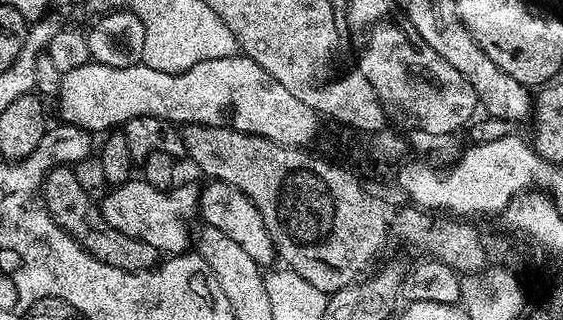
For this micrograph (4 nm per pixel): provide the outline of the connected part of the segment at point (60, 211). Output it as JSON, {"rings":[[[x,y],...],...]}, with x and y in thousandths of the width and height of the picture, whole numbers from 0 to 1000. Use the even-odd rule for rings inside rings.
{"rings":[[[128,516],[96,519],[73,584],[71,616],[80,656],[112,725],[119,725],[149,781],[165,794],[183,825],[213,844],[270,844],[281,828],[282,791],[266,763],[240,750],[238,741],[197,713],[183,681],[174,622],[155,613],[155,597],[140,575]]]}

